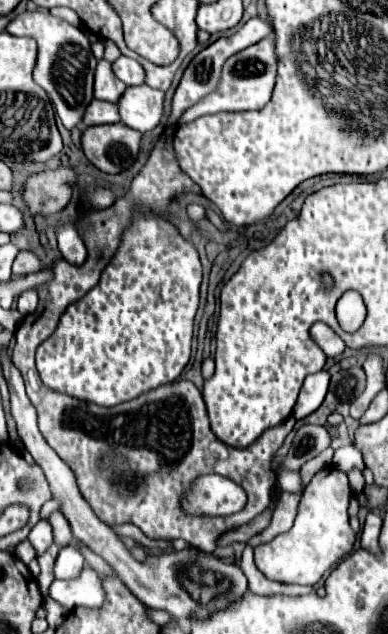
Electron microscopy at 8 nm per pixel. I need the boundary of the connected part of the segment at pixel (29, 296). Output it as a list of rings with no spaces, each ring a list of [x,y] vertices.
[[[30,288],[30,290],[26,290],[26,292],[22,292],[20,294],[20,298],[18,298],[18,310],[20,310],[20,314],[30,314],[30,312],[34,312],[34,308],[38,306],[38,294],[36,294],[36,288]]]

